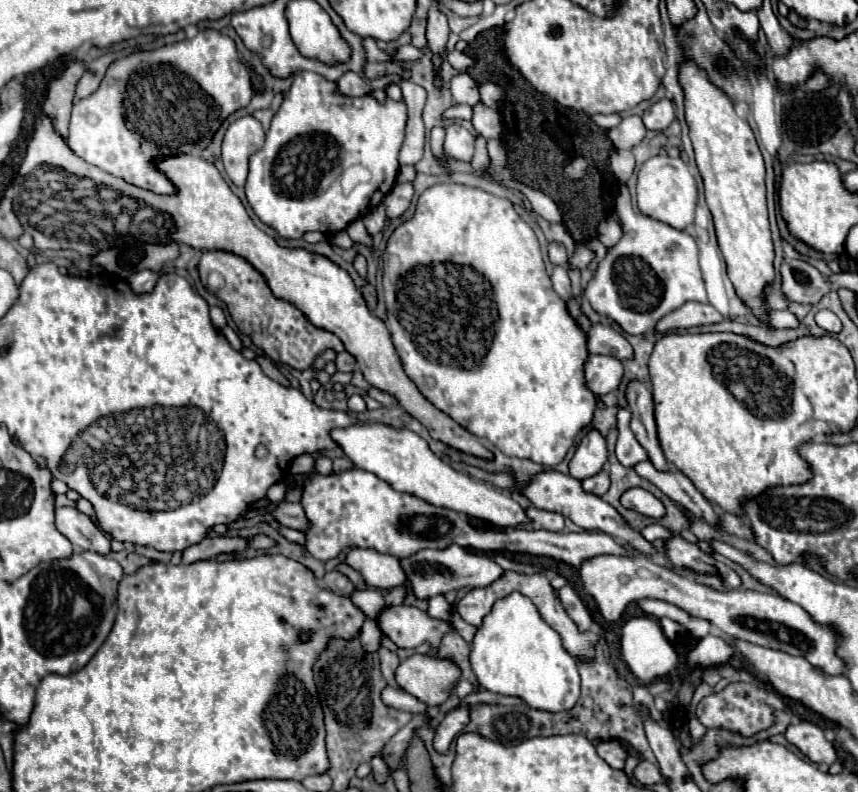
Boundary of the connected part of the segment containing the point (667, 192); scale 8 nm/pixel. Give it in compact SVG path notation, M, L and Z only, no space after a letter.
M665 154L649 158L637 174L637 204L643 214L665 222L677 230L687 230L695 218L697 188L693 174L681 158L671 158Z

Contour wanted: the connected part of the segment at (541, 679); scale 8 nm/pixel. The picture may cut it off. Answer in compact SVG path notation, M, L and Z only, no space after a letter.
M513 592L511 596L497 600L493 610L485 616L481 628L477 630L473 638L471 666L477 676L479 686L501 696L521 698L533 710L543 710L543 712L571 710L579 698L581 686L579 686L579 672L577 672L575 660L571 660L571 656L563 652L559 634L551 626L543 624L543 618L539 616L539 610L535 608L535 604L531 604L531 600L527 600L519 592Z

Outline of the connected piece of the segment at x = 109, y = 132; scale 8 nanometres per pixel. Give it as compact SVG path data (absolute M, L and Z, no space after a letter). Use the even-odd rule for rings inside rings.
M201 30L195 38L185 38L149 52L133 52L115 60L107 68L99 88L91 96L73 104L67 146L85 162L99 166L137 188L151 190L155 194L175 194L175 184L157 168L157 162L161 158L205 150L221 122L233 112L245 108L251 96L251 78L237 56L235 42L217 30Z

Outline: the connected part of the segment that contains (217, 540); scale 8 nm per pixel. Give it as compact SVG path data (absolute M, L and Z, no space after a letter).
M225 536L205 538L199 544L193 544L183 550L183 564L191 564L197 560L209 560L221 552L241 552L245 548L247 548L245 538L225 538Z

